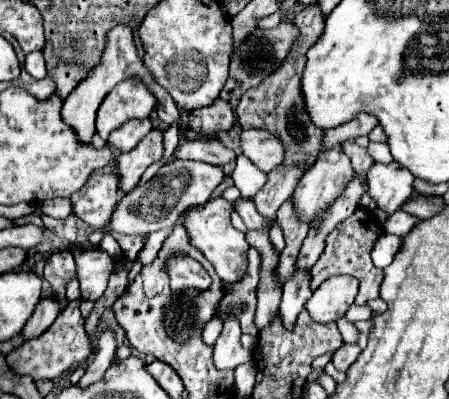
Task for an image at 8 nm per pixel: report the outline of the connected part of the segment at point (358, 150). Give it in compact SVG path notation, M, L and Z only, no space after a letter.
M354 141L344 143L344 145L342 145L342 151L350 157L354 171L360 173L360 175L364 175L364 173L372 167L372 163L374 163L374 159L368 155L368 151L366 151L364 147L358 147Z

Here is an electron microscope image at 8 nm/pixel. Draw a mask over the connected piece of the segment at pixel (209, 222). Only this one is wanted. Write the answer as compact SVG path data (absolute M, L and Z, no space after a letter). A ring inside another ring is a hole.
M216 197L212 201L208 201L206 205L202 205L202 211L190 209L184 217L184 227L188 231L190 243L204 253L204 257L214 265L216 273L220 275L220 279L224 283L234 283L236 279L240 279L240 275L246 273L246 265L248 265L246 251L250 247L246 243L244 233L240 233L232 227L230 211L232 211L232 205L224 197Z

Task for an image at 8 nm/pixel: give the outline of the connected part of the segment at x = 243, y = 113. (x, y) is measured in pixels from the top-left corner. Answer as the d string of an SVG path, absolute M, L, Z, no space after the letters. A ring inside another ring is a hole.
M308 5L304 11L300 11L294 17L294 23L300 27L300 37L294 43L288 61L270 77L266 77L258 87L246 91L240 97L240 103L236 107L236 115L238 115L238 125L246 131L246 129L266 129L272 135L276 135L278 139L282 139L282 143L286 145L286 159L284 163L300 163L300 161L314 161L316 159L316 149L320 145L320 137L322 137L322 129L314 127L310 123L310 119L306 117L304 109L302 109L302 97L300 97L300 77L302 77L302 69L306 65L306 51L310 45L314 45L318 41L318 37L322 35L324 29L324 15L320 11L320 7Z

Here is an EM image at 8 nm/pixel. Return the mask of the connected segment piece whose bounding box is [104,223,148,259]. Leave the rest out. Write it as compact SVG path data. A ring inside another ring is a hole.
M110 223L104 227L104 233L106 233L106 235L112 233L112 237L114 237L114 239L118 241L118 245L122 247L126 259L136 259L136 255L144 249L144 245L146 245L146 241L148 241L148 235L124 235L124 233L116 233L116 231L110 227Z

